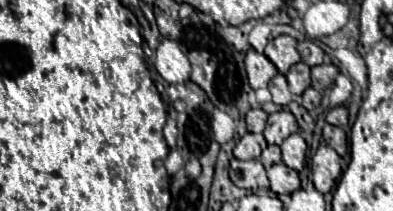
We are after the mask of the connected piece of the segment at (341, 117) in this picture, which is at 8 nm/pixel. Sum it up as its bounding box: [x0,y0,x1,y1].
[326,106,348,128]

